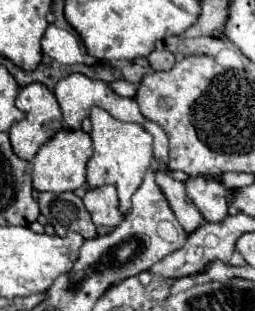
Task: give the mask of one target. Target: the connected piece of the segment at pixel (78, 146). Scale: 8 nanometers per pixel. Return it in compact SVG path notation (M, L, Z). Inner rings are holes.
M60 130L48 144L44 144L32 160L32 188L38 192L74 192L86 186L86 164L92 158L92 140L82 130Z

